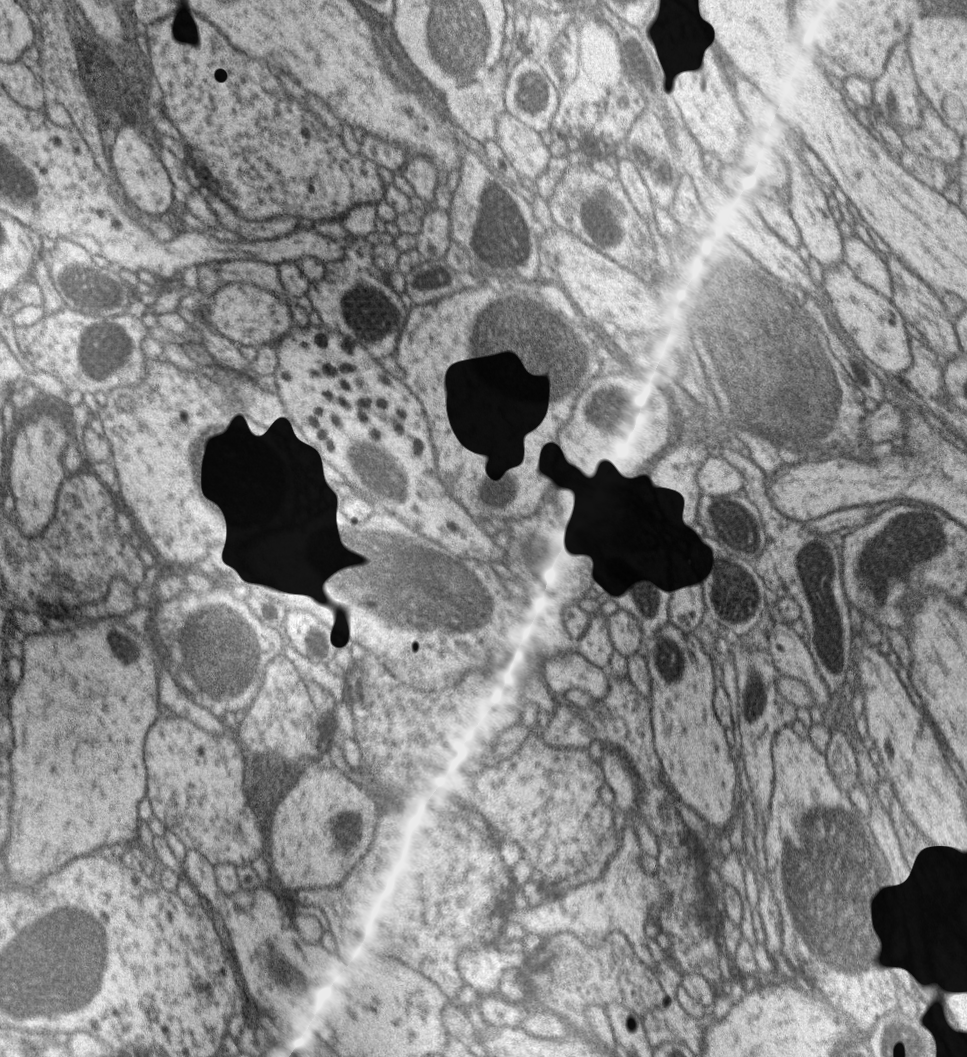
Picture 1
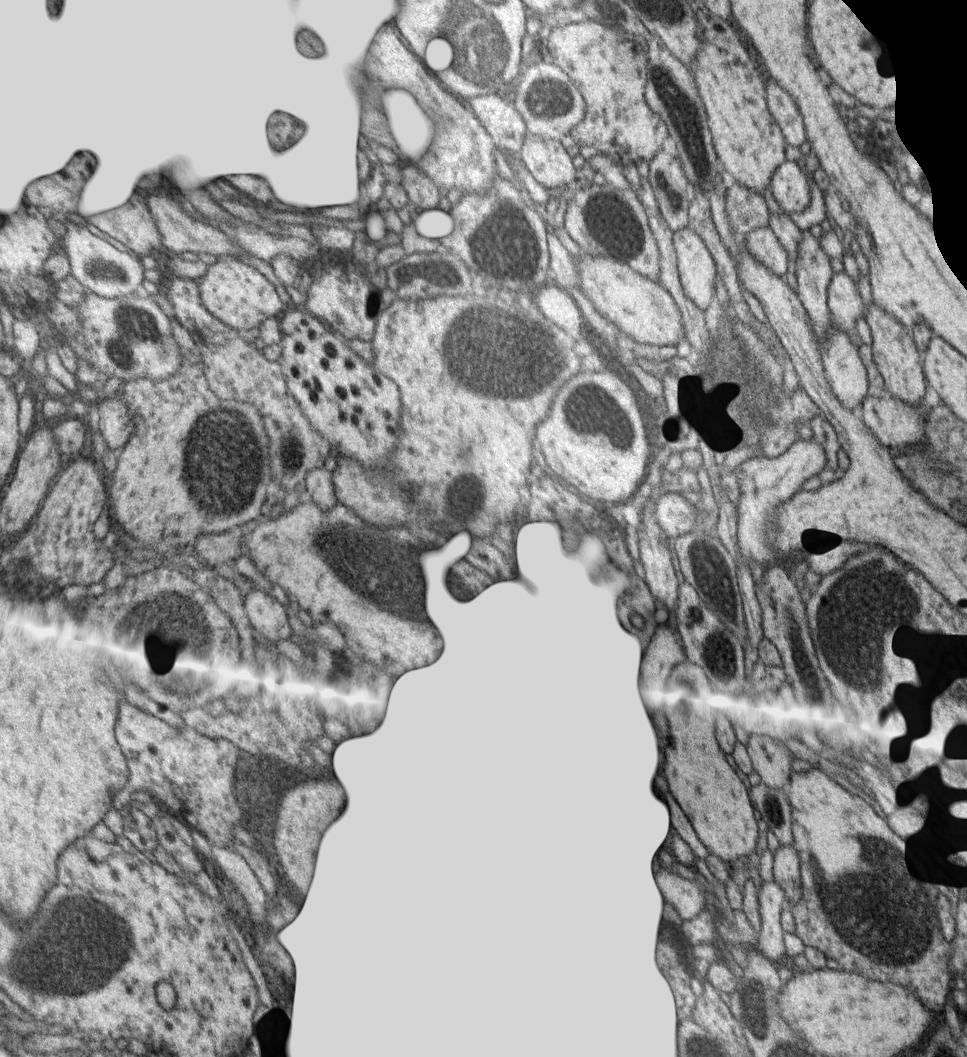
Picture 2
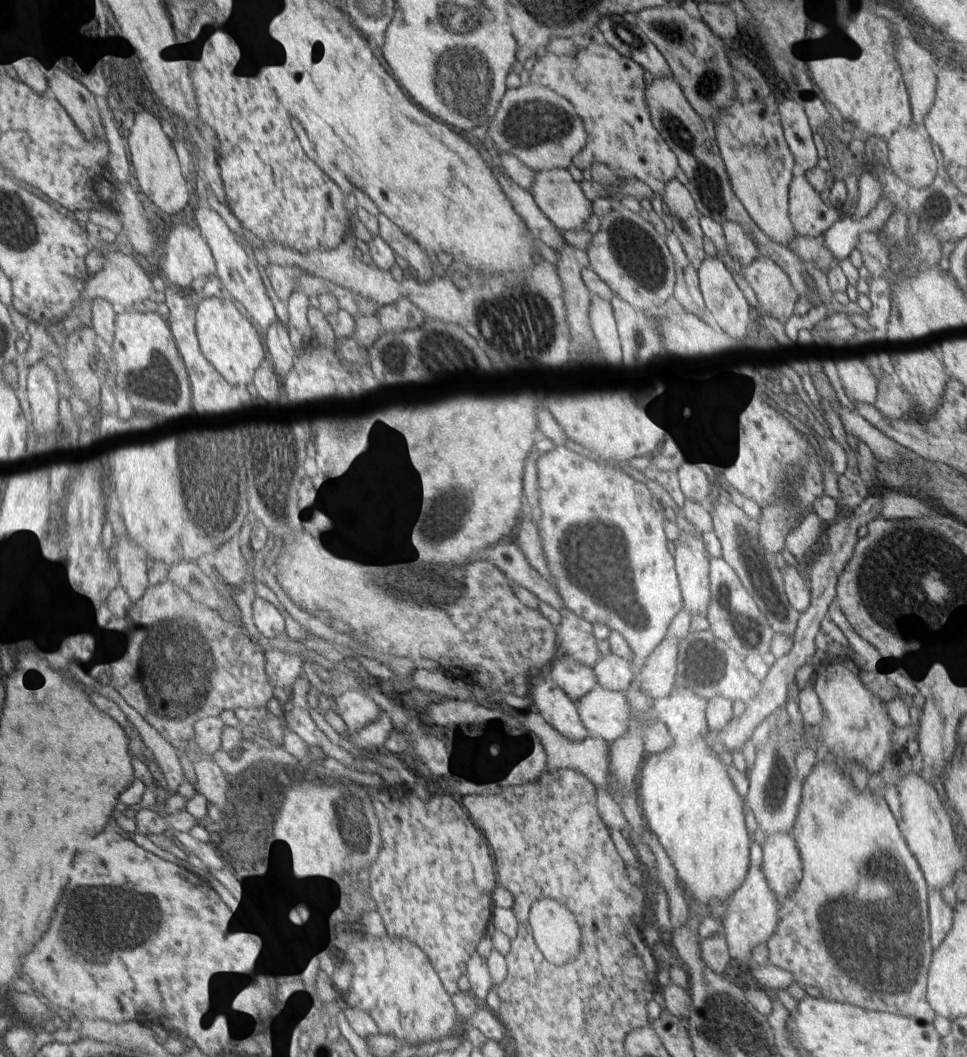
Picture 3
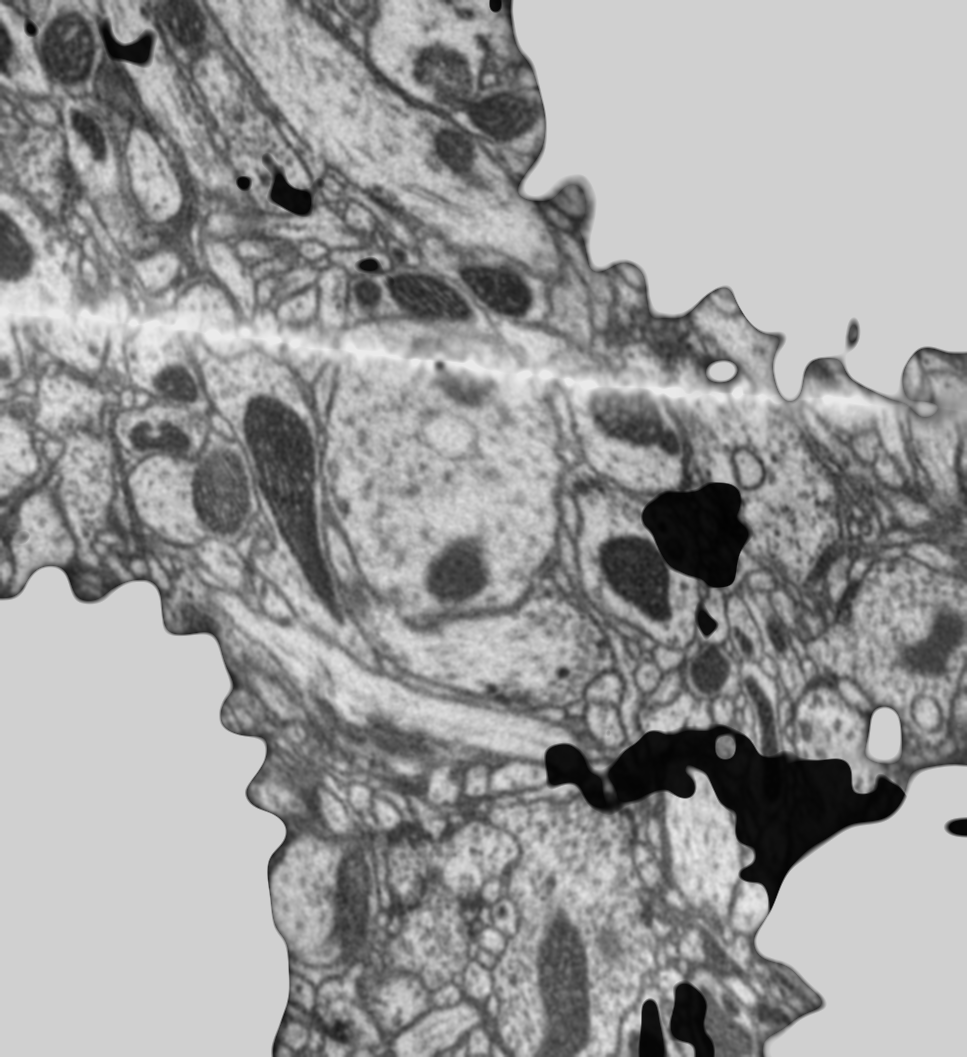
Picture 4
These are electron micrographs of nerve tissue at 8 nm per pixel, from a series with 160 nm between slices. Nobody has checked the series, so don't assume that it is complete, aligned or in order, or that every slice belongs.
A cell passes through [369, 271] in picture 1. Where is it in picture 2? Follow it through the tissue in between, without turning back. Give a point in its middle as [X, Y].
[345, 300]

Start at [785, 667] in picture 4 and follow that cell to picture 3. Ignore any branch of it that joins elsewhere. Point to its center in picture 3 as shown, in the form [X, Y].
[740, 537]

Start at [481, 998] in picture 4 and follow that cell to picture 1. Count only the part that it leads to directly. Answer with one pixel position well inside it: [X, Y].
[482, 966]

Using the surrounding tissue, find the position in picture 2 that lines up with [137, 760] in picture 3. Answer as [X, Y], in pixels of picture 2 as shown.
[126, 750]

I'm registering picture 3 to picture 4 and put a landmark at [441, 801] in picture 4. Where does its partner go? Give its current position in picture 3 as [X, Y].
[428, 781]

